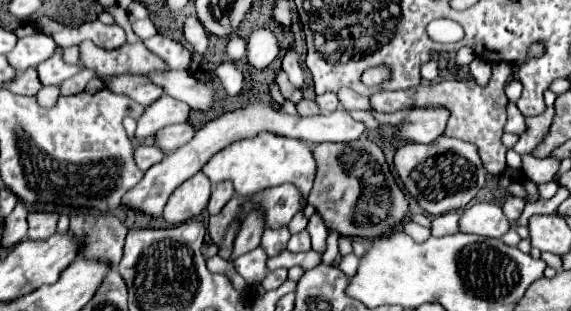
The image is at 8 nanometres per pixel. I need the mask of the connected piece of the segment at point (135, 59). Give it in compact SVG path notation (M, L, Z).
M92 41L80 43L82 53L82 65L88 69L96 69L98 75L120 75L120 73L132 73L142 75L150 73L154 69L166 69L164 61L150 53L140 41L138 43L126 43L124 47L104 51L102 47L96 47Z

